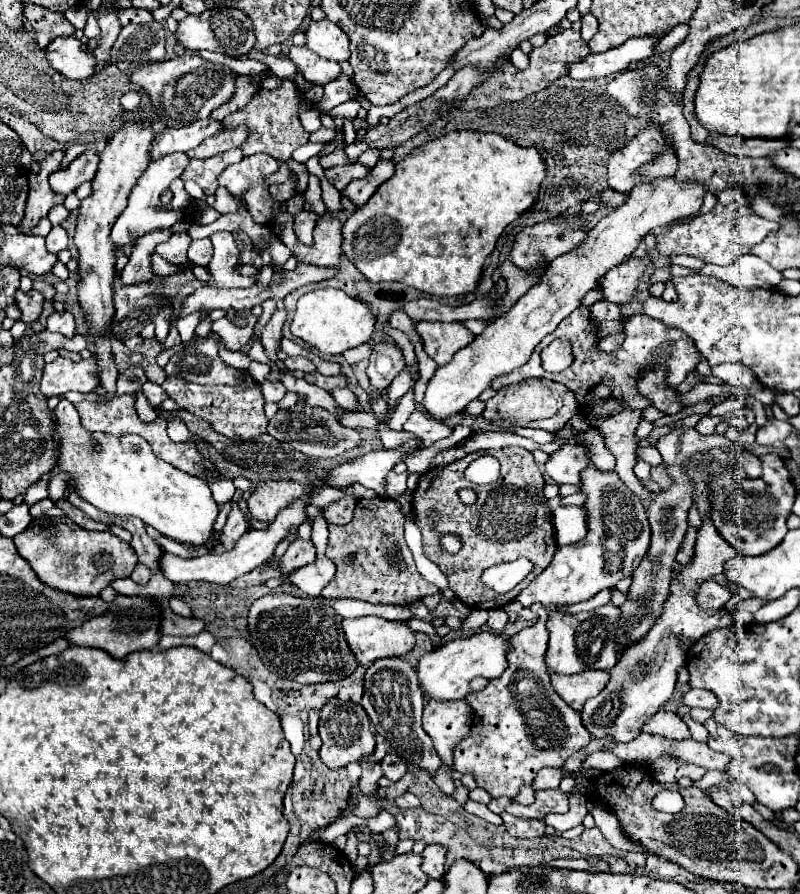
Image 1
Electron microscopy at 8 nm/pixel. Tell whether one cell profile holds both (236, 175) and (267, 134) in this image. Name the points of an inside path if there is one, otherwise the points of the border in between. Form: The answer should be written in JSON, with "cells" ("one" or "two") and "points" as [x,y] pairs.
{"cells":"two","points":[[245,156],[252,156],[256,153],[268,153],[280,164],[279,171],[274,173],[274,176],[268,177],[266,183]]}

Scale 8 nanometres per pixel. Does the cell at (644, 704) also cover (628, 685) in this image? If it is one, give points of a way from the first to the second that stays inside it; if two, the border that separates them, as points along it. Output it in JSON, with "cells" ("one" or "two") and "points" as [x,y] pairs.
{"cells":"one","points":[[637,695]]}

